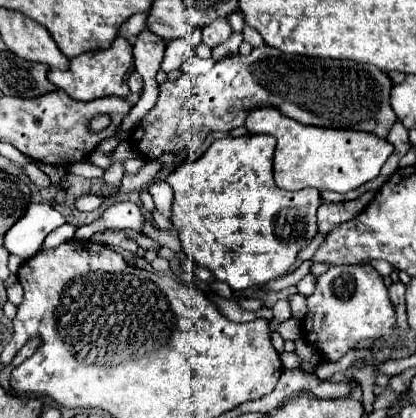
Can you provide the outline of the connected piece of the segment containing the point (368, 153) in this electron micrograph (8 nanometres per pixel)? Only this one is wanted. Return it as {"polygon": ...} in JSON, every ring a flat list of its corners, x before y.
{"polygon":[[273,107,255,109,249,113,245,127,249,133,267,133,277,139,277,151,273,157,275,183,285,191,301,191,305,187,329,189,347,193,375,179,393,153,393,145,387,139,379,139,373,133,355,133,351,129,319,129,299,125]]}

